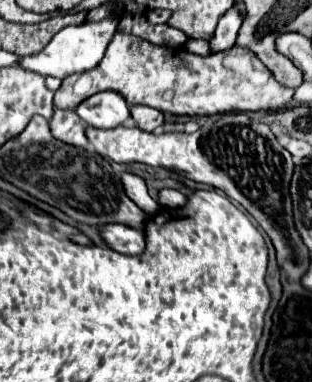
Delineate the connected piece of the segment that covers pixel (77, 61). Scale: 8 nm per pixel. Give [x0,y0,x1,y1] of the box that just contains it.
[21,20,117,78]

